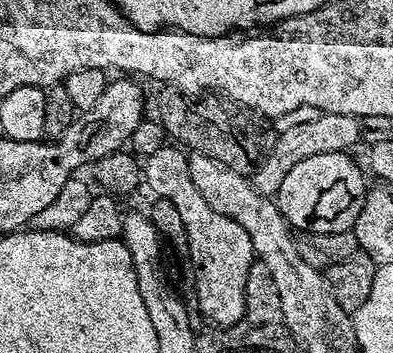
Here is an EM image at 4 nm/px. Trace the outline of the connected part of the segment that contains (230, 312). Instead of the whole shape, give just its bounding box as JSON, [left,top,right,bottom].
[143,146,254,328]

